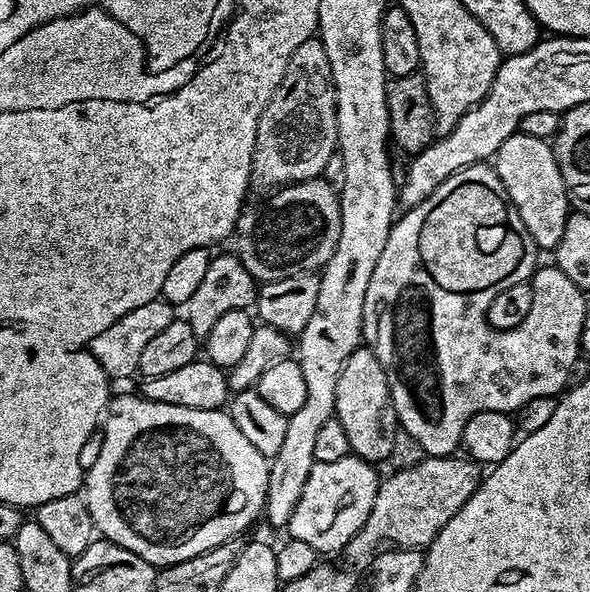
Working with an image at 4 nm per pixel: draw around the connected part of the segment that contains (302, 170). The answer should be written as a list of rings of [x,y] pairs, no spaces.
[[[314,36],[299,44],[295,52],[291,52],[291,60],[279,88],[275,88],[275,96],[271,96],[267,108],[263,108],[263,116],[259,116],[259,128],[255,132],[253,171],[249,173],[250,187],[254,191],[272,192],[282,186],[290,186],[292,182],[320,178],[327,160],[338,153],[338,150],[337,90],[333,86],[331,60],[327,60],[327,48],[323,48],[320,37]]]

